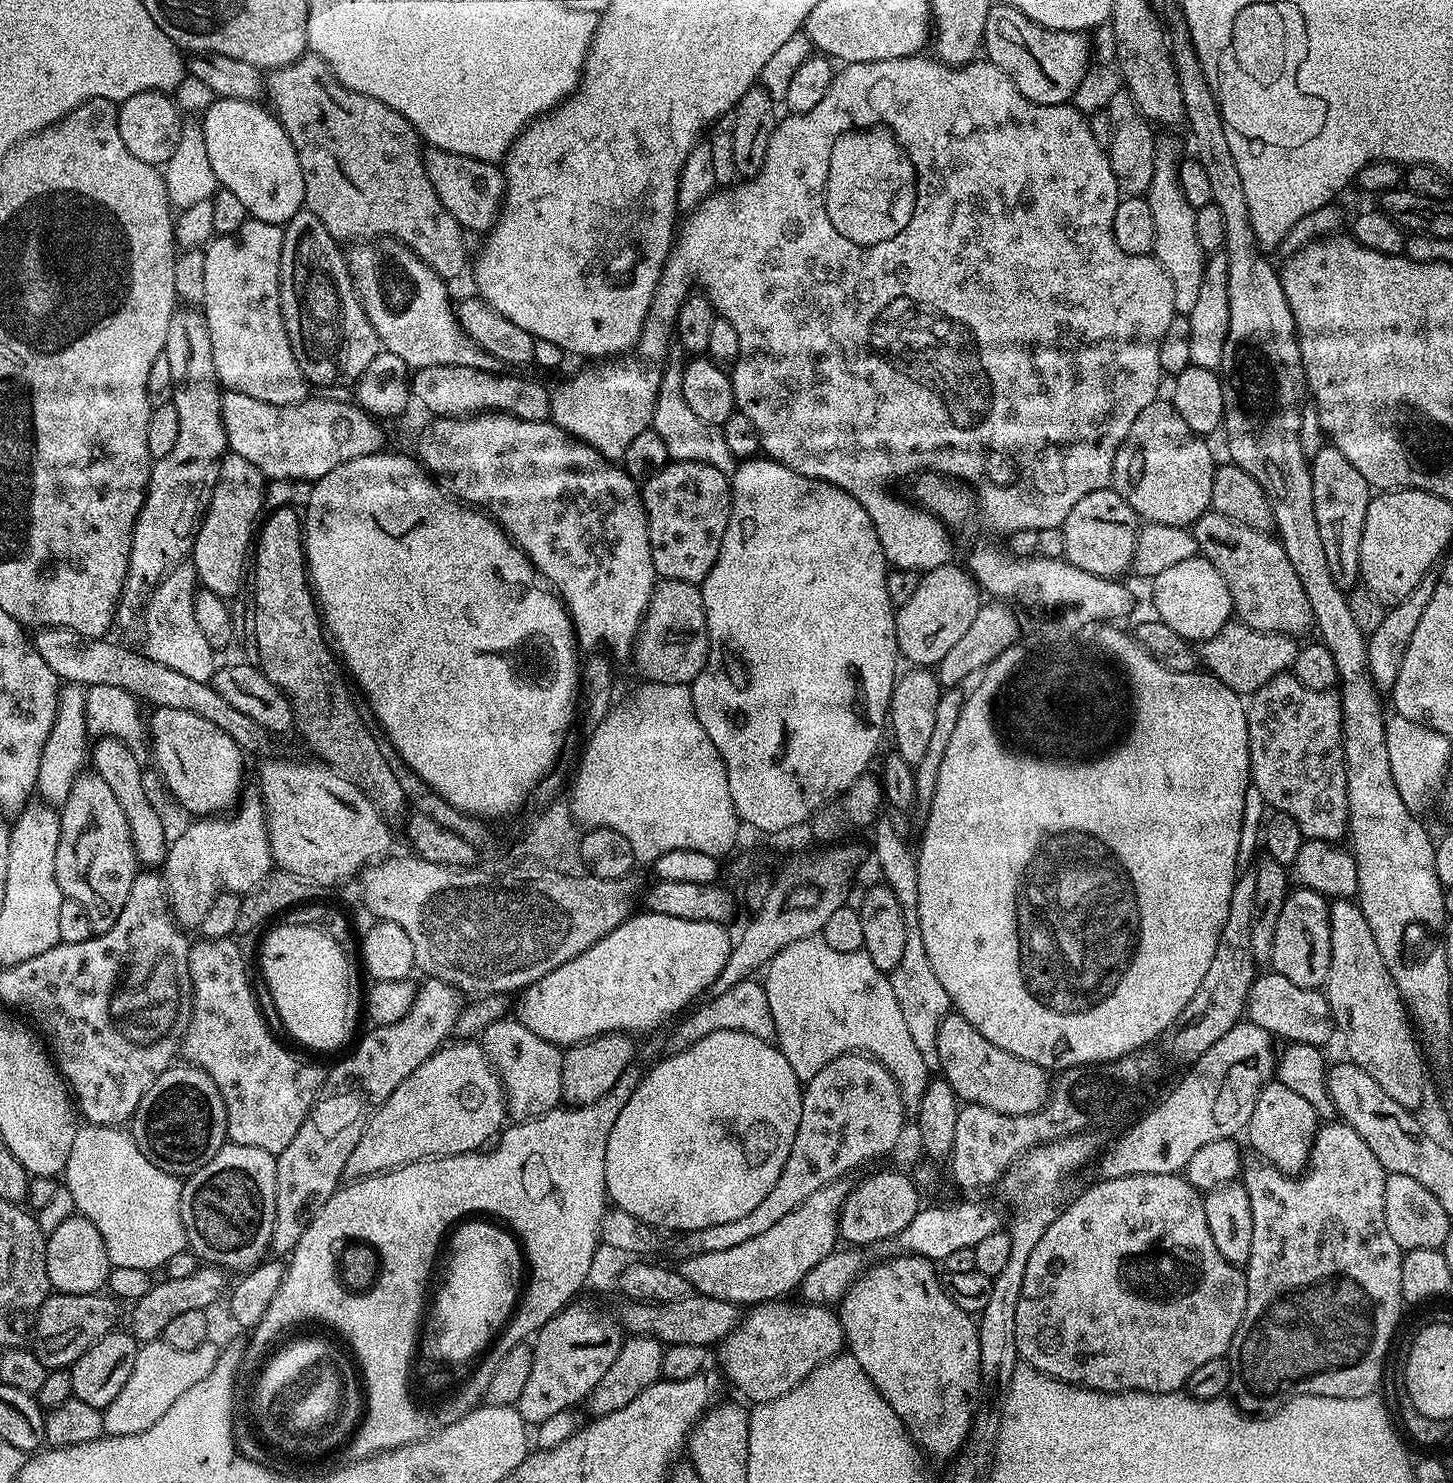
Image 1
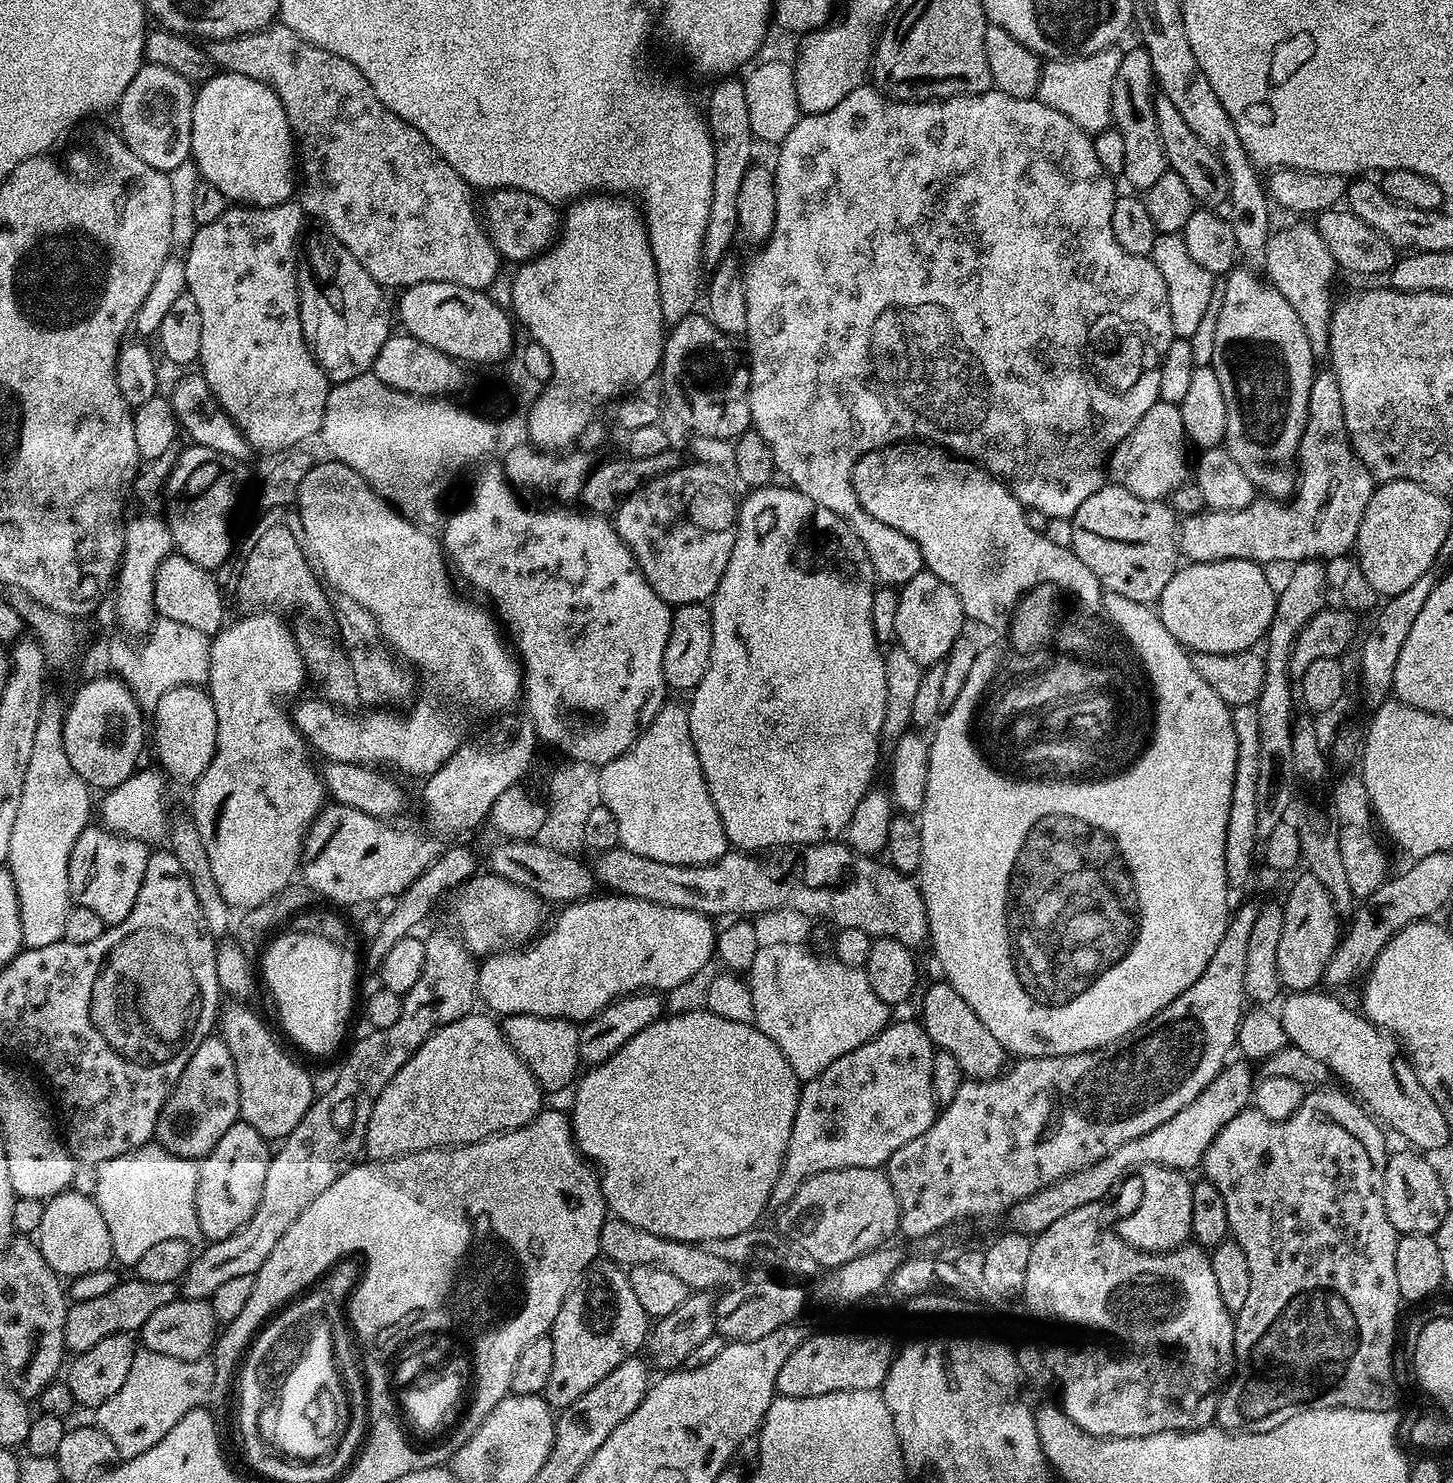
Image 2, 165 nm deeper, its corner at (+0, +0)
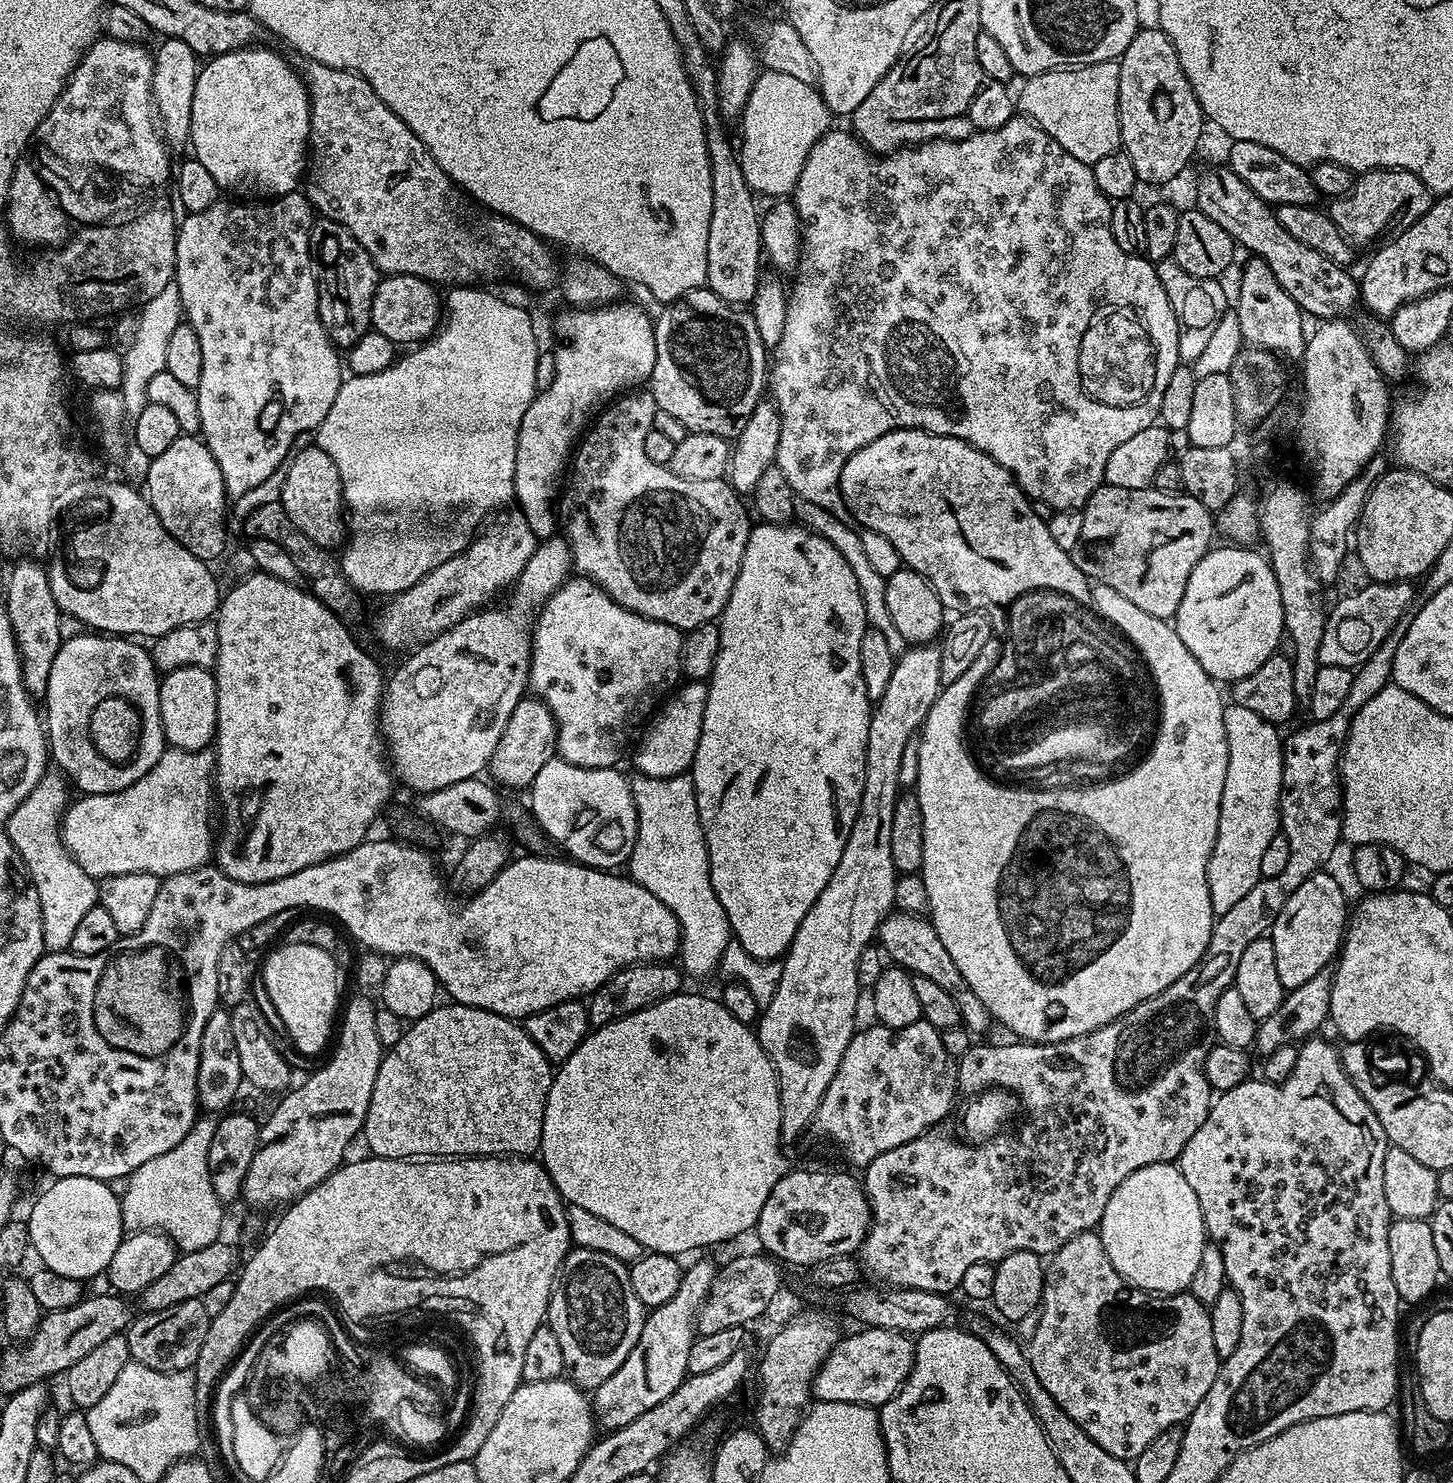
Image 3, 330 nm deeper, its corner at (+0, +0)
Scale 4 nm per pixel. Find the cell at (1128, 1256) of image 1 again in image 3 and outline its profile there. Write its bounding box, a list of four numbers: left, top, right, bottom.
[1026,1231,1222,1462]

